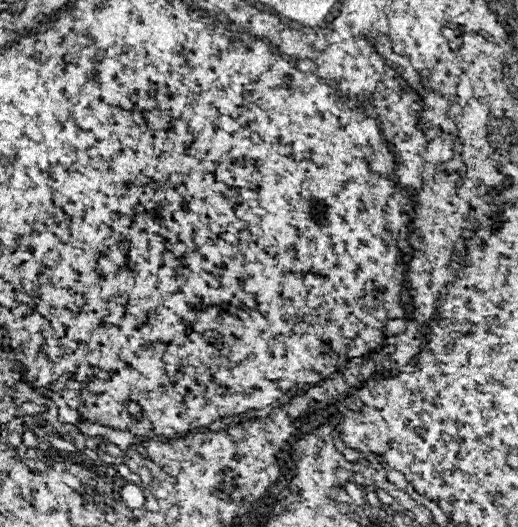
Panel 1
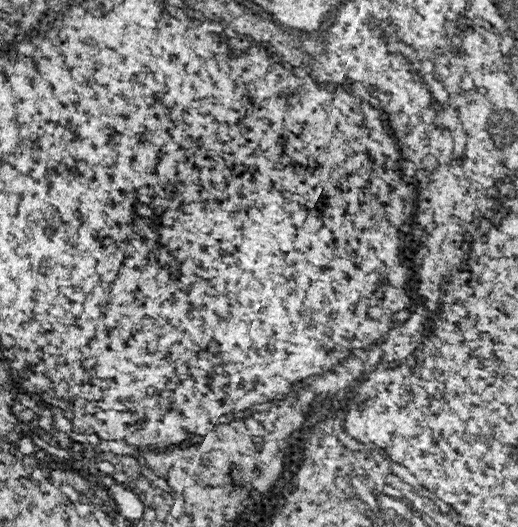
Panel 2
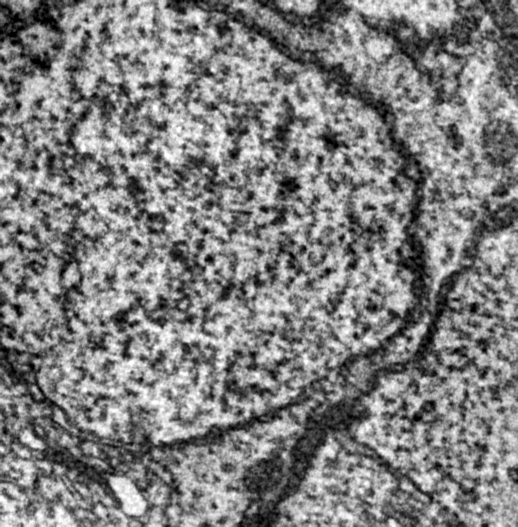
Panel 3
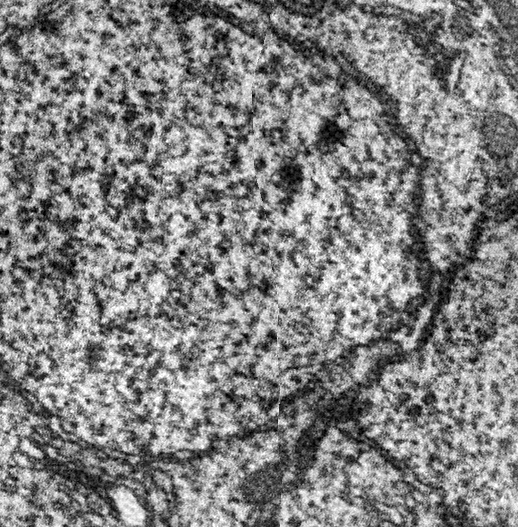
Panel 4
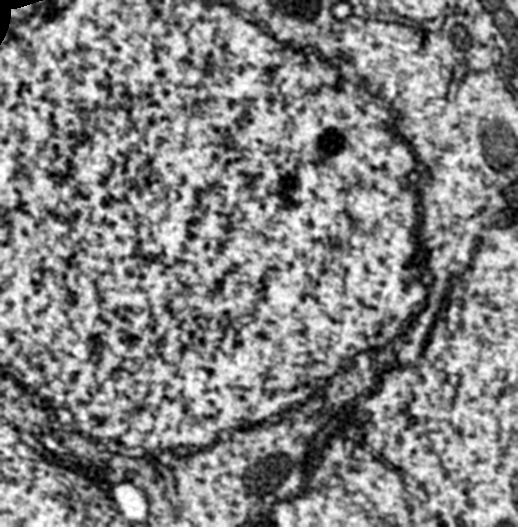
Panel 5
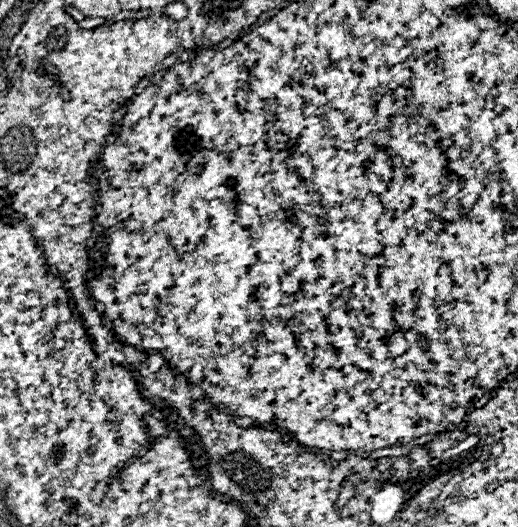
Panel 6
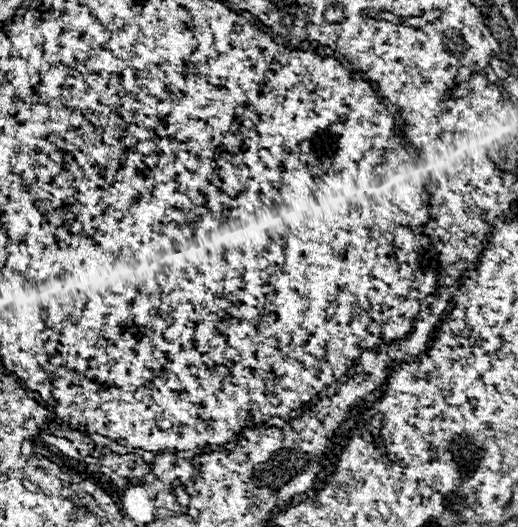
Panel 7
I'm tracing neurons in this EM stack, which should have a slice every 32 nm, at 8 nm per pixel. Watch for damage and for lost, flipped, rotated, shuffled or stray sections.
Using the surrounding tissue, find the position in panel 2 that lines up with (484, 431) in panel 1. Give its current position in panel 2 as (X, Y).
(486, 423)

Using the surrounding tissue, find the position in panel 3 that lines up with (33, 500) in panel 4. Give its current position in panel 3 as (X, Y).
(33, 491)

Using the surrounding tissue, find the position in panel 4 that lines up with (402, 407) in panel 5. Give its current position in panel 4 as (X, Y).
(402, 398)

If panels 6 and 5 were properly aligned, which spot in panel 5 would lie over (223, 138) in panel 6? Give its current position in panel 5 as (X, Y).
(294, 138)

